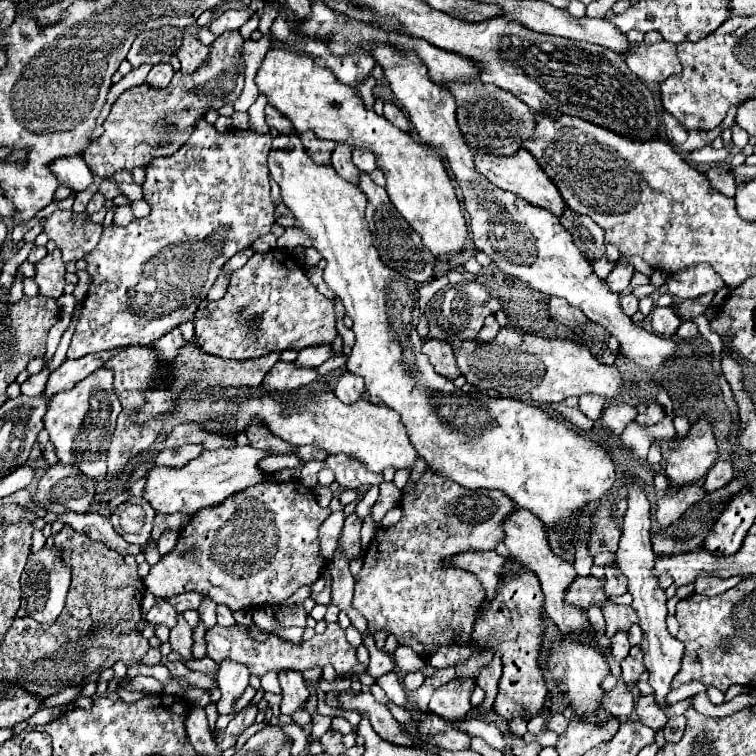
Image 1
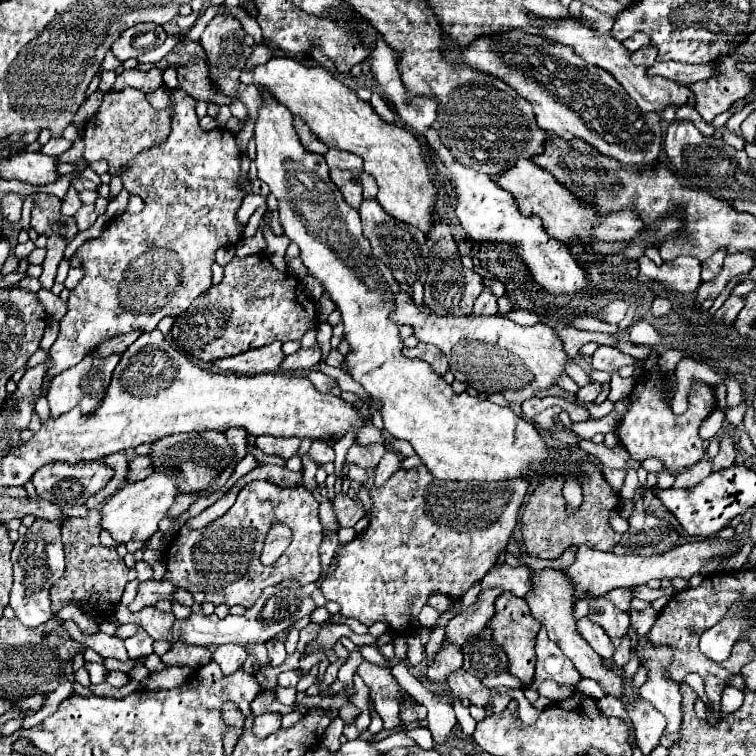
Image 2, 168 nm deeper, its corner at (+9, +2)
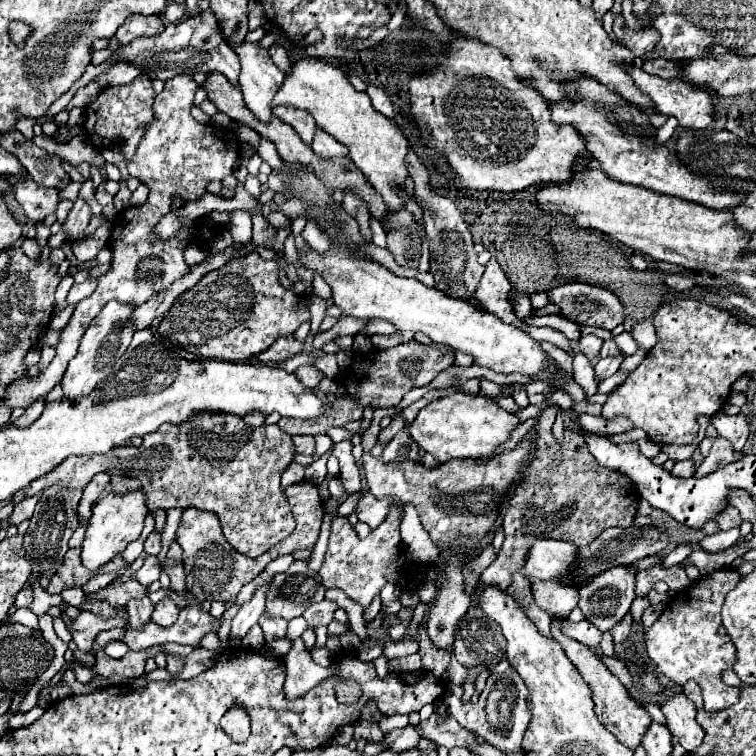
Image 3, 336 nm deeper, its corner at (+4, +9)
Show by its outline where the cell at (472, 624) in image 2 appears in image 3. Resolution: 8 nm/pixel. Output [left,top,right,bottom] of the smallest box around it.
[472,406,640,606]

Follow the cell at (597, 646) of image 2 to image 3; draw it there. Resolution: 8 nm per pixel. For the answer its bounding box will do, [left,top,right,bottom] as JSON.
[562,620,602,650]

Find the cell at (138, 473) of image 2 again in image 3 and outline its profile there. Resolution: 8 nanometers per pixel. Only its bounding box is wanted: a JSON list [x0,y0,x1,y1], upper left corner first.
[112,474,140,492]

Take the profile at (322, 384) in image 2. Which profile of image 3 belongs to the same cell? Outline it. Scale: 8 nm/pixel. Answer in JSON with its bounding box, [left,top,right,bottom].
[294,366,326,388]

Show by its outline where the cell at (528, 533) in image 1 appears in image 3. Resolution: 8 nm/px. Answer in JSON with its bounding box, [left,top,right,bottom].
[552,618,652,748]

